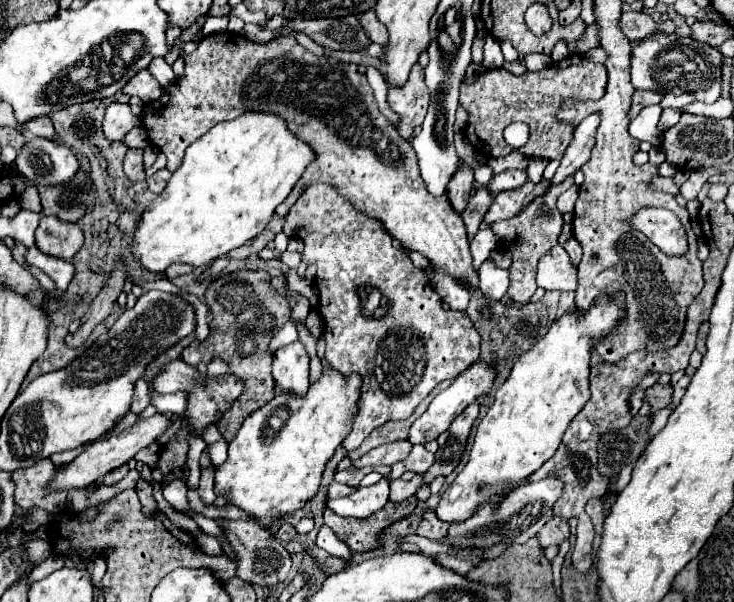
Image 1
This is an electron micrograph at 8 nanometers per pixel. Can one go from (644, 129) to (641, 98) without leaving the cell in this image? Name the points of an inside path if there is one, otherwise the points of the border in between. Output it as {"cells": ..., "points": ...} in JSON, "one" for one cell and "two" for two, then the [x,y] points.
{"cells":"two","points":[[630,121],[633,121],[639,115],[639,112],[643,108],[645,108],[645,106],[660,104]]}

